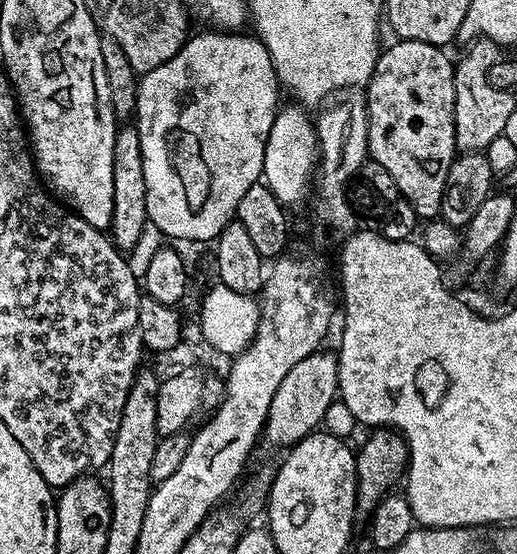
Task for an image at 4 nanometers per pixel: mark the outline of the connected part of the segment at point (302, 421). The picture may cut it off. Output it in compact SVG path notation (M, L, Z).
M321 348L303 358L289 370L273 394L269 414L263 426L262 441L273 448L289 448L311 435L323 422L325 412L337 398L339 391L339 360L334 351Z

